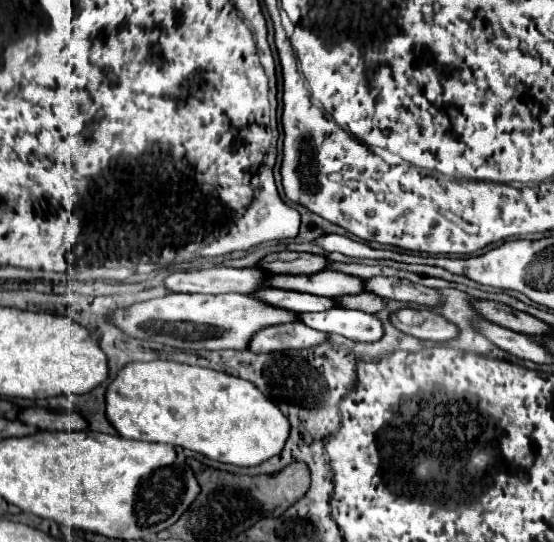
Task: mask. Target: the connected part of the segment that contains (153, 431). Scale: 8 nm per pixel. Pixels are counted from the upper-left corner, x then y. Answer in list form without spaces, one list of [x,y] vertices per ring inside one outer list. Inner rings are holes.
[[[176,361],[126,365],[106,391],[106,417],[126,439],[168,443],[202,453],[214,461],[240,467],[260,465],[274,455],[280,455],[286,439],[290,437],[290,421],[256,385],[222,371],[182,365]]]

